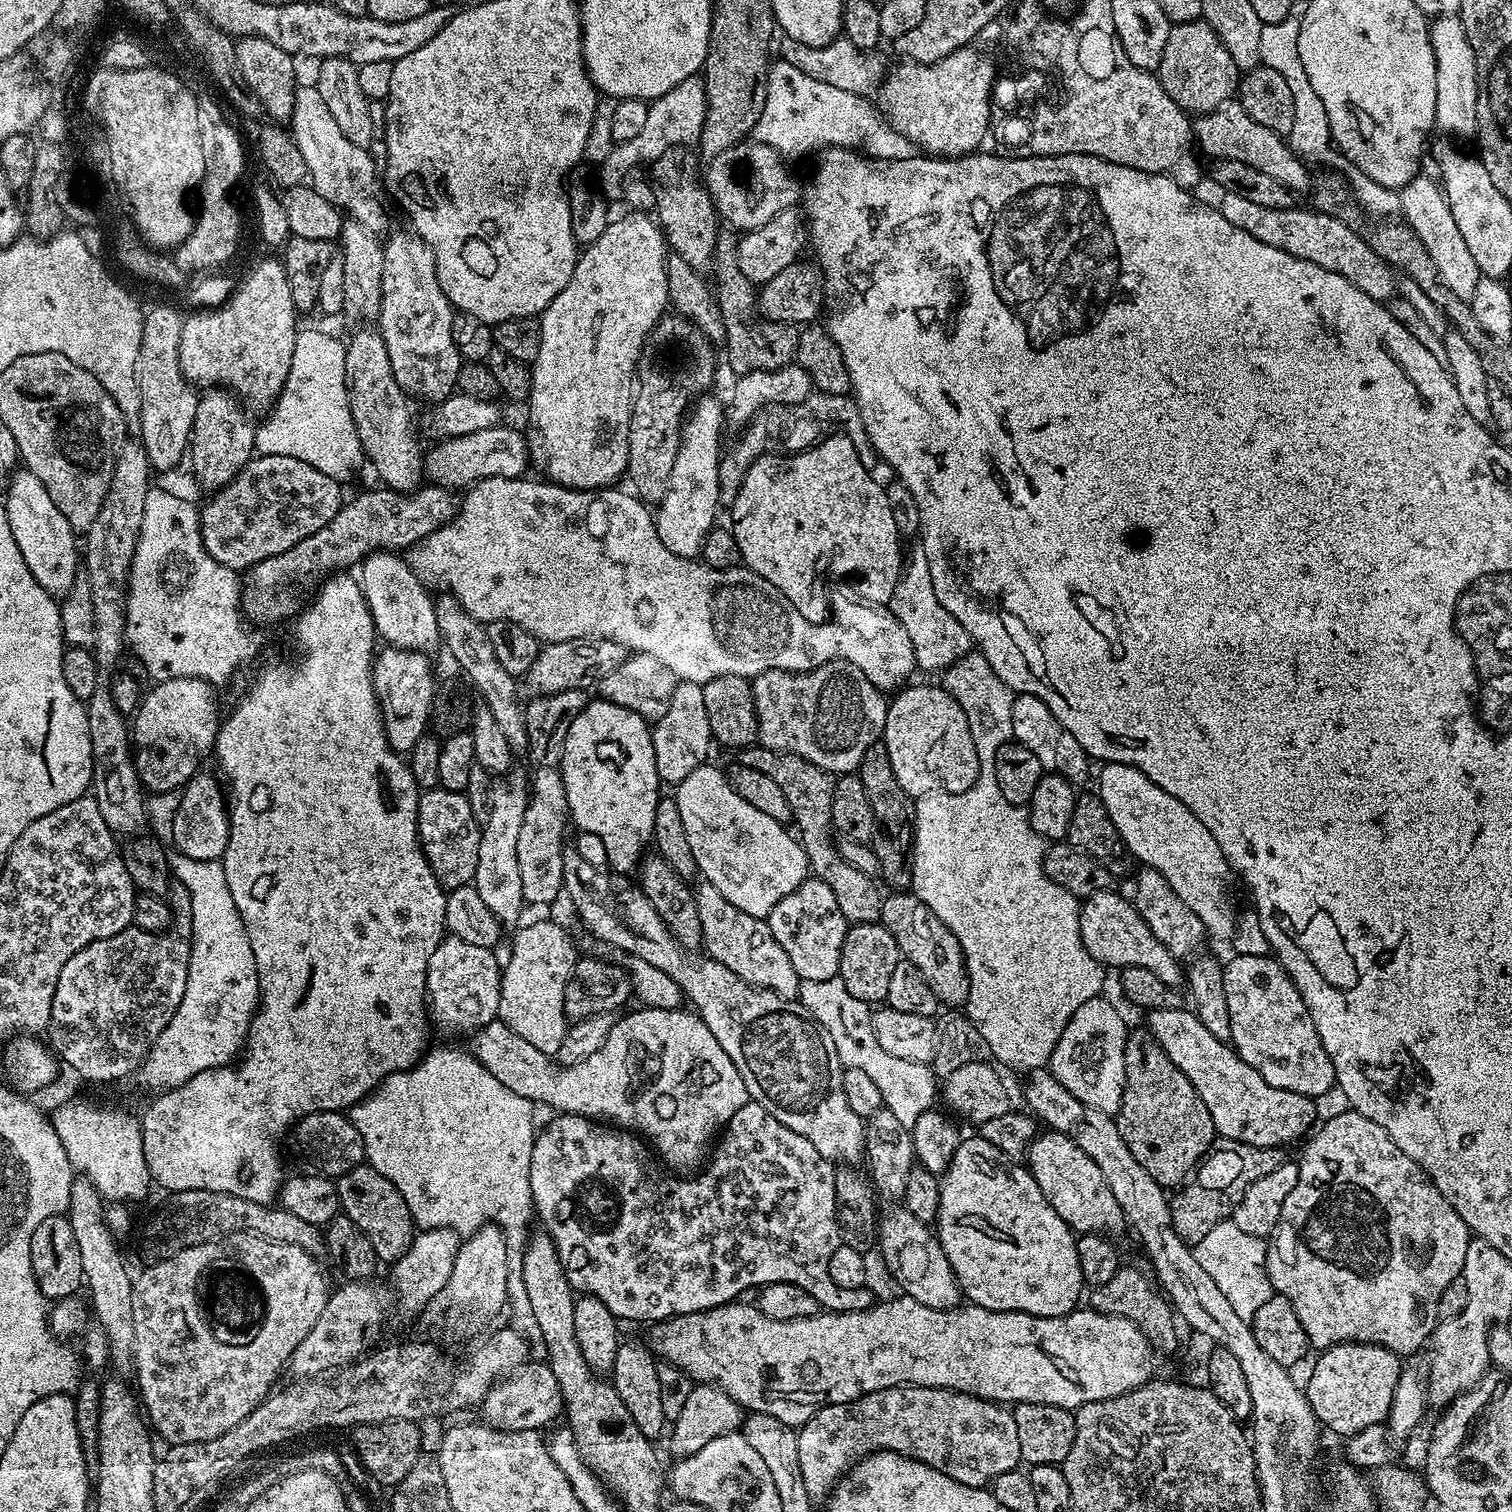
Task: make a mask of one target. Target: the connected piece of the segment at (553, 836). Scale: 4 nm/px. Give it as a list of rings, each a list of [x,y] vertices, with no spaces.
[[[537,767],[536,773],[531,773],[530,776],[530,795],[528,798],[528,805],[526,806],[526,814],[522,818],[522,830],[518,834],[518,874],[522,877],[522,894],[525,901],[529,905],[532,904],[552,904],[559,898],[560,892],[562,896],[562,889],[564,888],[564,858],[566,849],[564,849],[564,820],[566,824],[566,817],[568,816],[568,803],[566,802],[566,786],[560,777],[559,767],[542,768]]]

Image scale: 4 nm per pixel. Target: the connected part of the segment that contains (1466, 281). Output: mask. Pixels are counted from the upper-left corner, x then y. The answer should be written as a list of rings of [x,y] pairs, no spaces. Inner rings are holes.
[[[1417,174],[1405,188],[1399,189],[1400,212],[1403,219],[1422,238],[1422,246],[1430,250],[1430,258],[1434,258],[1434,266],[1438,266],[1438,274],[1442,274],[1442,282],[1447,288],[1458,294],[1458,298],[1471,302],[1478,290],[1481,273],[1478,262],[1470,255],[1470,249],[1458,231],[1458,222],[1454,222],[1454,214],[1450,214],[1450,202],[1446,198],[1439,179],[1431,180],[1425,174]]]

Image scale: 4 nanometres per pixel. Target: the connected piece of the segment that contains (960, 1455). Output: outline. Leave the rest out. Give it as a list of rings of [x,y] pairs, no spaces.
[[[887,1388],[866,1394],[851,1404],[827,1404],[818,1409],[805,1424],[799,1425],[796,1441],[798,1470],[802,1474],[806,1494],[813,1502],[827,1501],[850,1465],[873,1452],[897,1452],[909,1456],[911,1460],[922,1462],[934,1470],[942,1470],[942,1474],[954,1478],[954,1482],[975,1488],[991,1485],[1002,1474],[1017,1471],[1022,1464],[1018,1430],[1014,1426],[1011,1411],[1005,1405],[965,1392],[953,1392],[951,1388]]]

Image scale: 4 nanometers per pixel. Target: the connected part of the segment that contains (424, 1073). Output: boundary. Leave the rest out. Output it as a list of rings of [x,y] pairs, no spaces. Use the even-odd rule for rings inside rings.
[[[440,1048],[437,1052],[431,1052],[429,1051],[421,1058],[413,1068],[392,1072],[388,1075],[374,1092],[368,1093],[360,1103],[350,1109],[351,1122],[362,1136],[367,1163],[371,1164],[374,1170],[378,1170],[378,1174],[382,1174],[386,1178],[390,1178],[390,1182],[394,1182],[394,1186],[402,1194],[402,1198],[406,1198],[406,1206],[410,1206],[412,1223],[416,1225],[417,1229],[453,1228],[464,1238],[471,1236],[473,1232],[477,1232],[489,1222],[494,1222],[503,1230],[508,1243],[508,1304],[510,1308],[513,1308],[518,1319],[529,1321],[531,1312],[528,1309],[525,1282],[522,1280],[522,1264],[524,1262],[524,1246],[530,1235],[528,1223],[534,1220],[532,1191],[530,1190],[530,1154],[534,1150],[538,1124],[536,1125],[536,1116],[532,1113],[533,1101],[522,1098],[518,1094],[514,1094],[514,1090],[502,1086],[502,1082],[498,1082],[498,1078],[494,1078],[494,1074],[490,1074],[490,1070],[486,1070],[486,1066],[482,1066],[471,1051],[459,1052],[456,1048]]]

